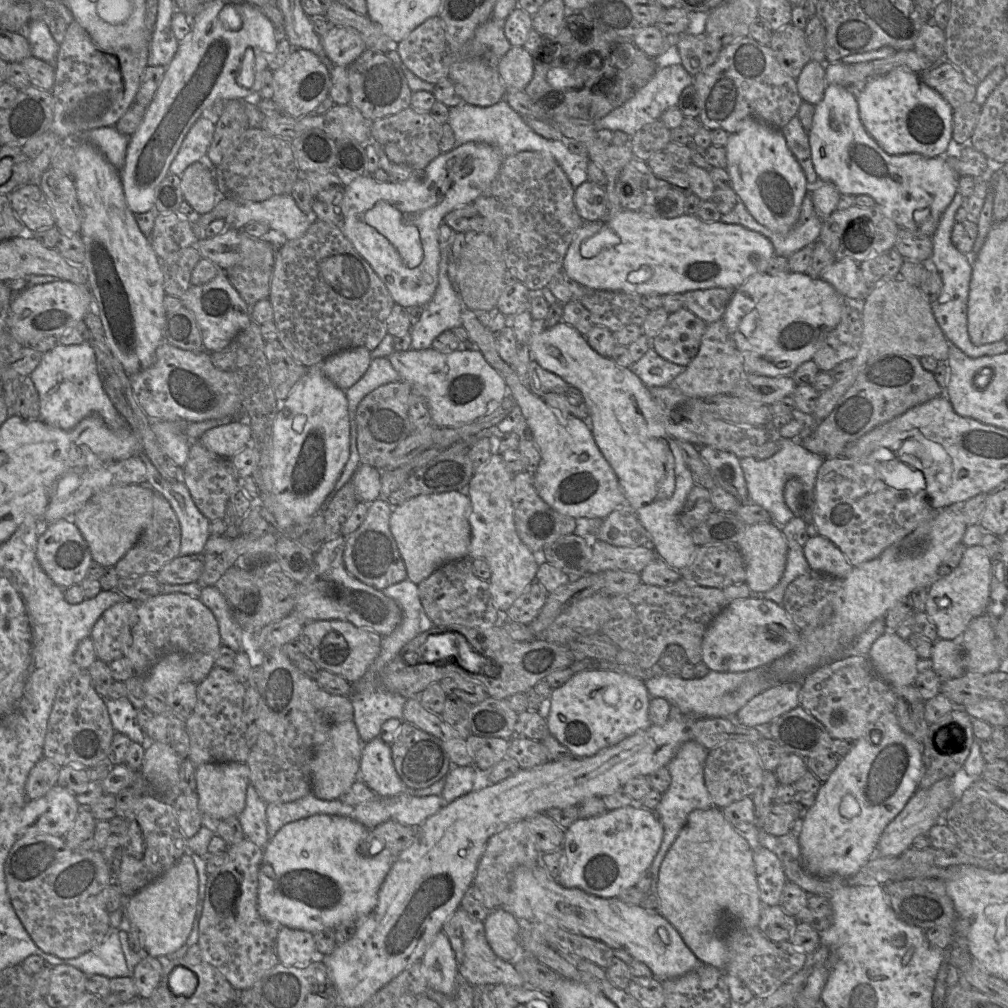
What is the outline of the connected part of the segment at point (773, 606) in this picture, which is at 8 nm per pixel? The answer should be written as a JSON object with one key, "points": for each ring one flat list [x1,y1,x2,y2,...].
{"points":[[737,599,711,622,702,640,702,662,717,672,744,672,767,667,792,652,802,631,789,617,783,605,768,599]]}

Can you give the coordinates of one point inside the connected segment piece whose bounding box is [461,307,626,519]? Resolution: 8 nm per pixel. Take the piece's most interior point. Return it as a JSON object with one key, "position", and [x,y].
{"position":[573,477]}

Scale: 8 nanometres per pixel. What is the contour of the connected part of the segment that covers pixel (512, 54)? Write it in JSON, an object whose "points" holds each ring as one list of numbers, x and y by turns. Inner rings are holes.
{"points":[[512,46,499,59,498,72,507,92,524,91,533,76,532,55,524,46]]}

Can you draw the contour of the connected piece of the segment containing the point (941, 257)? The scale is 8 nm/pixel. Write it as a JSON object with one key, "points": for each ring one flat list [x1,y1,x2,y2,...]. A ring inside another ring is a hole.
{"points":[[957,192,949,206,943,212,939,224,931,237,932,256,930,259,930,267,940,274,943,281,942,293,932,303,932,312,947,340,959,349,987,347,987,344,978,346,970,340,968,334,967,304,972,264,967,255,959,252,951,241,951,231,953,225,956,223,955,213,965,201,966,198]]}

